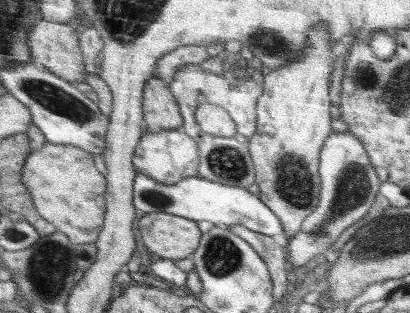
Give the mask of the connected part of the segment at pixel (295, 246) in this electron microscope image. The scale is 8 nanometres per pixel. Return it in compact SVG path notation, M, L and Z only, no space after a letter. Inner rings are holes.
M333 134L329 142L325 142L325 150L321 150L320 178L322 189L316 209L305 217L300 232L295 233L287 243L286 271L299 268L311 259L321 260L323 253L339 240L343 230L353 226L361 218L368 217L371 205L379 185L382 183L369 160L368 152L353 134Z

